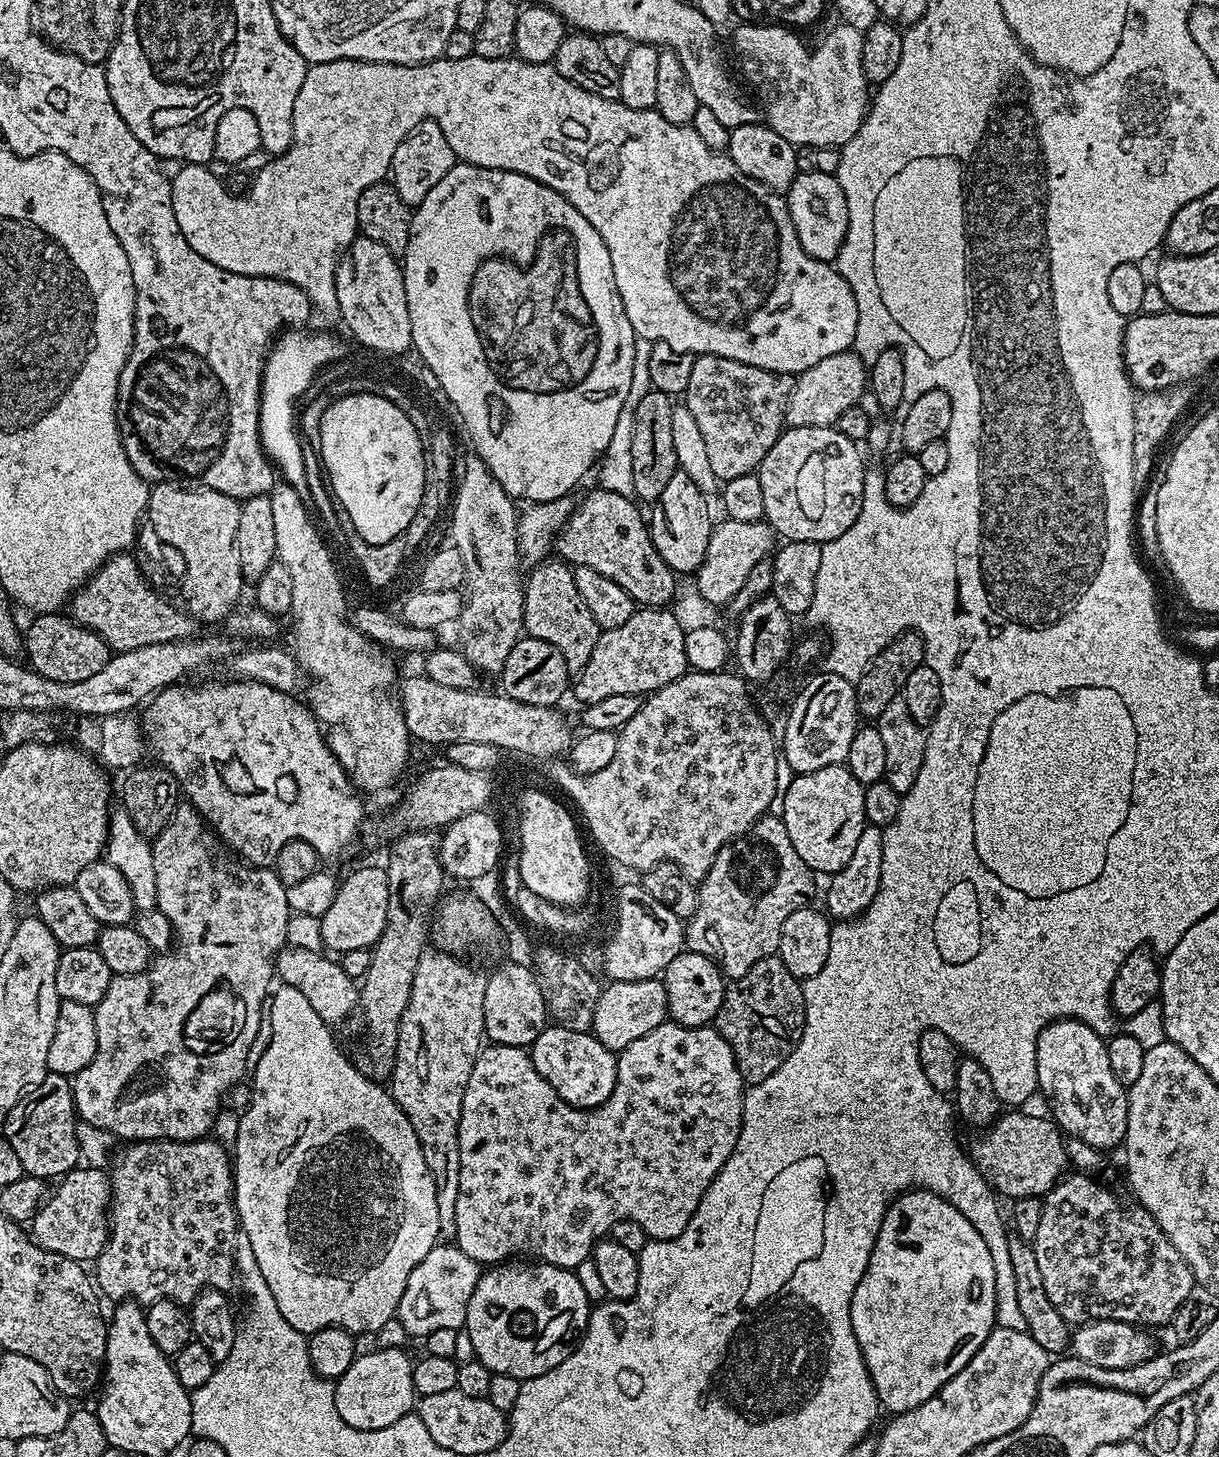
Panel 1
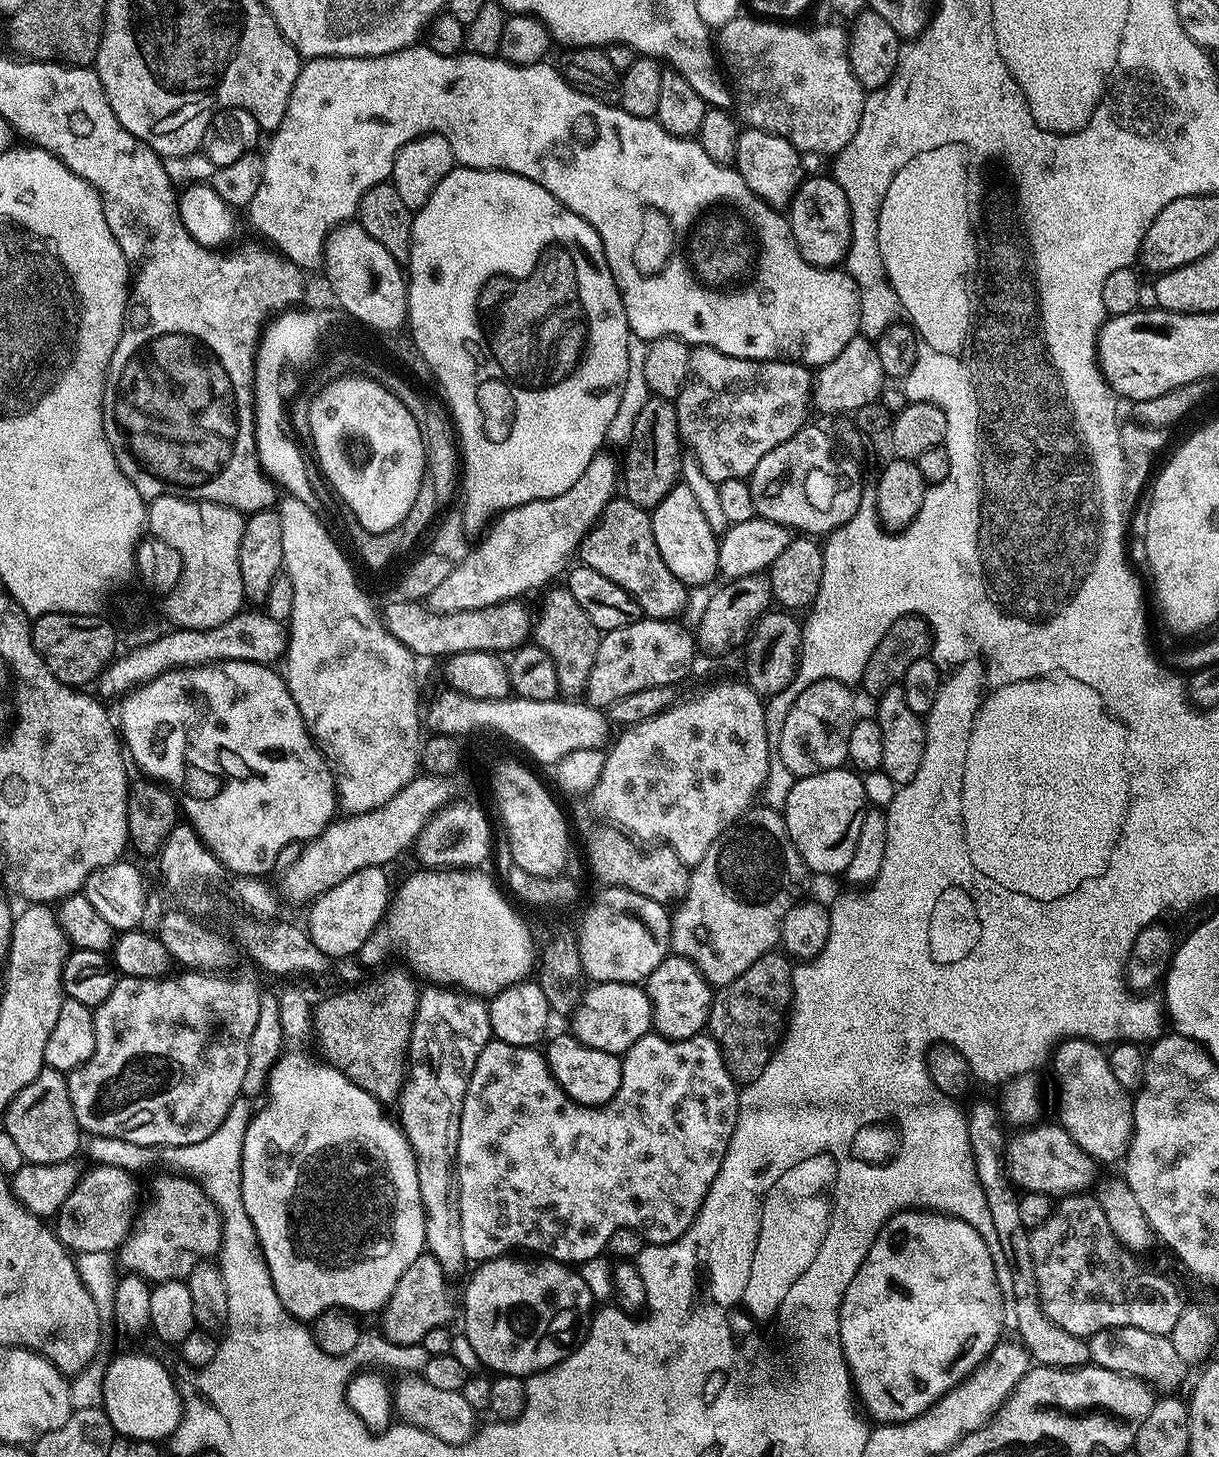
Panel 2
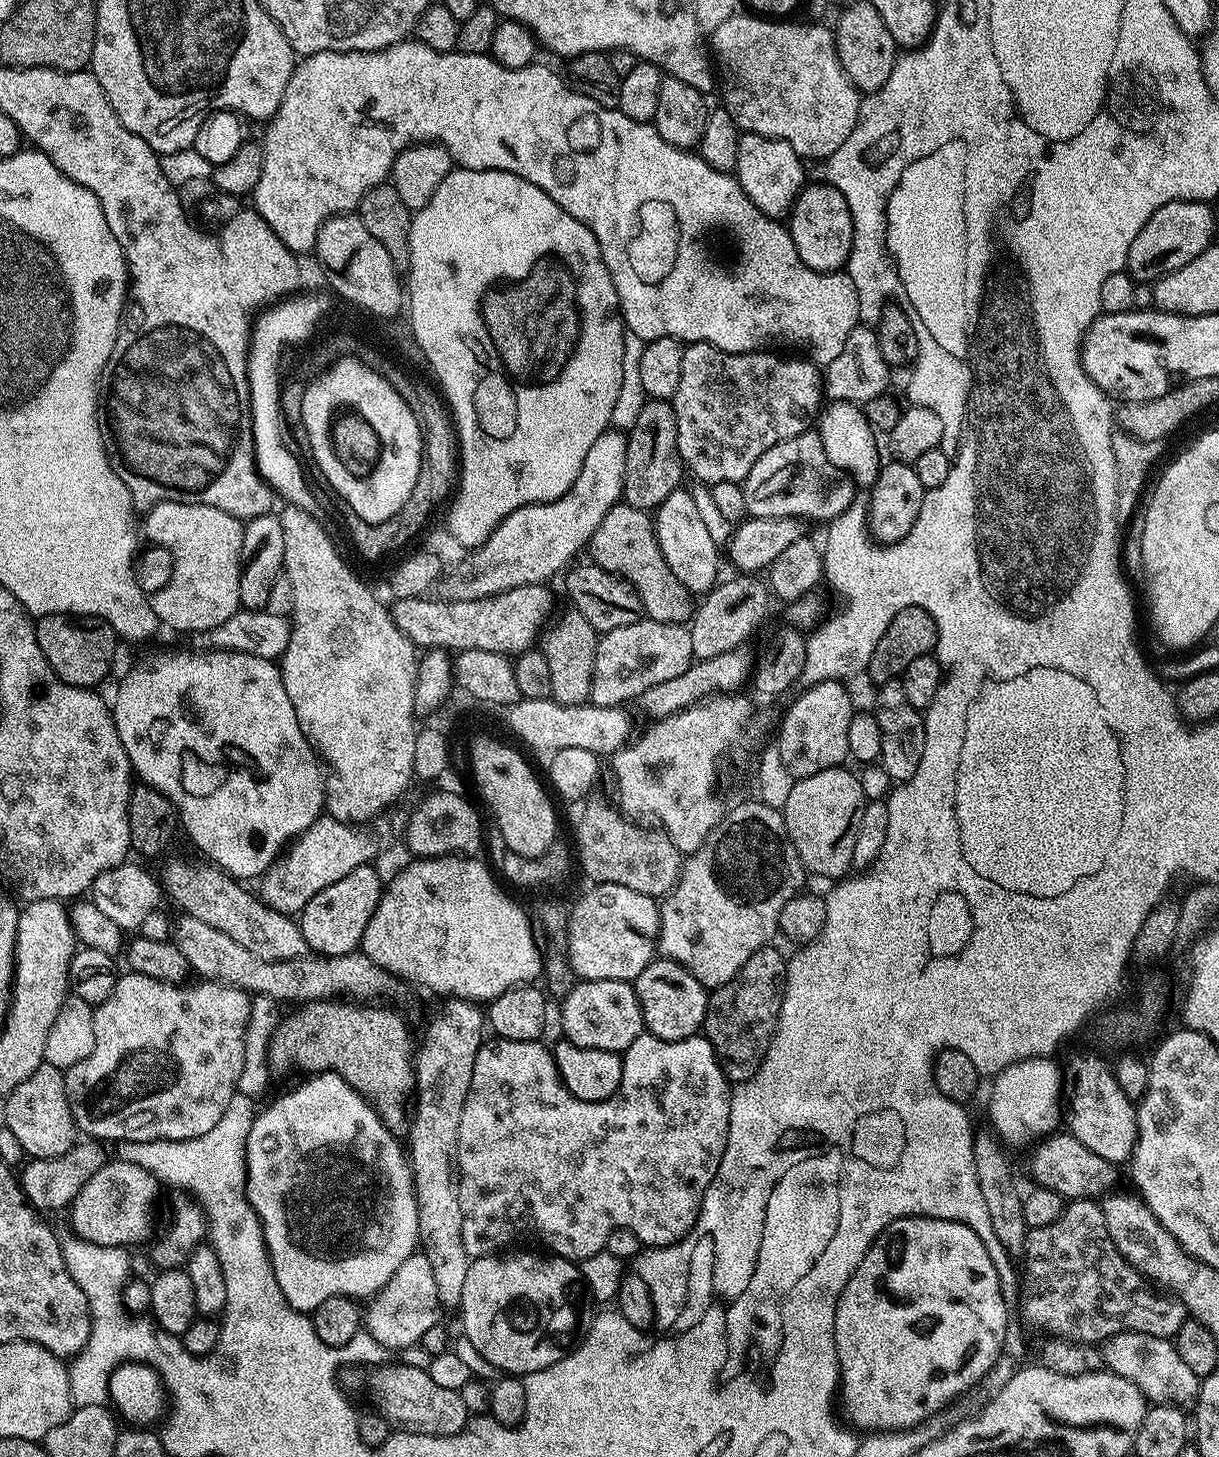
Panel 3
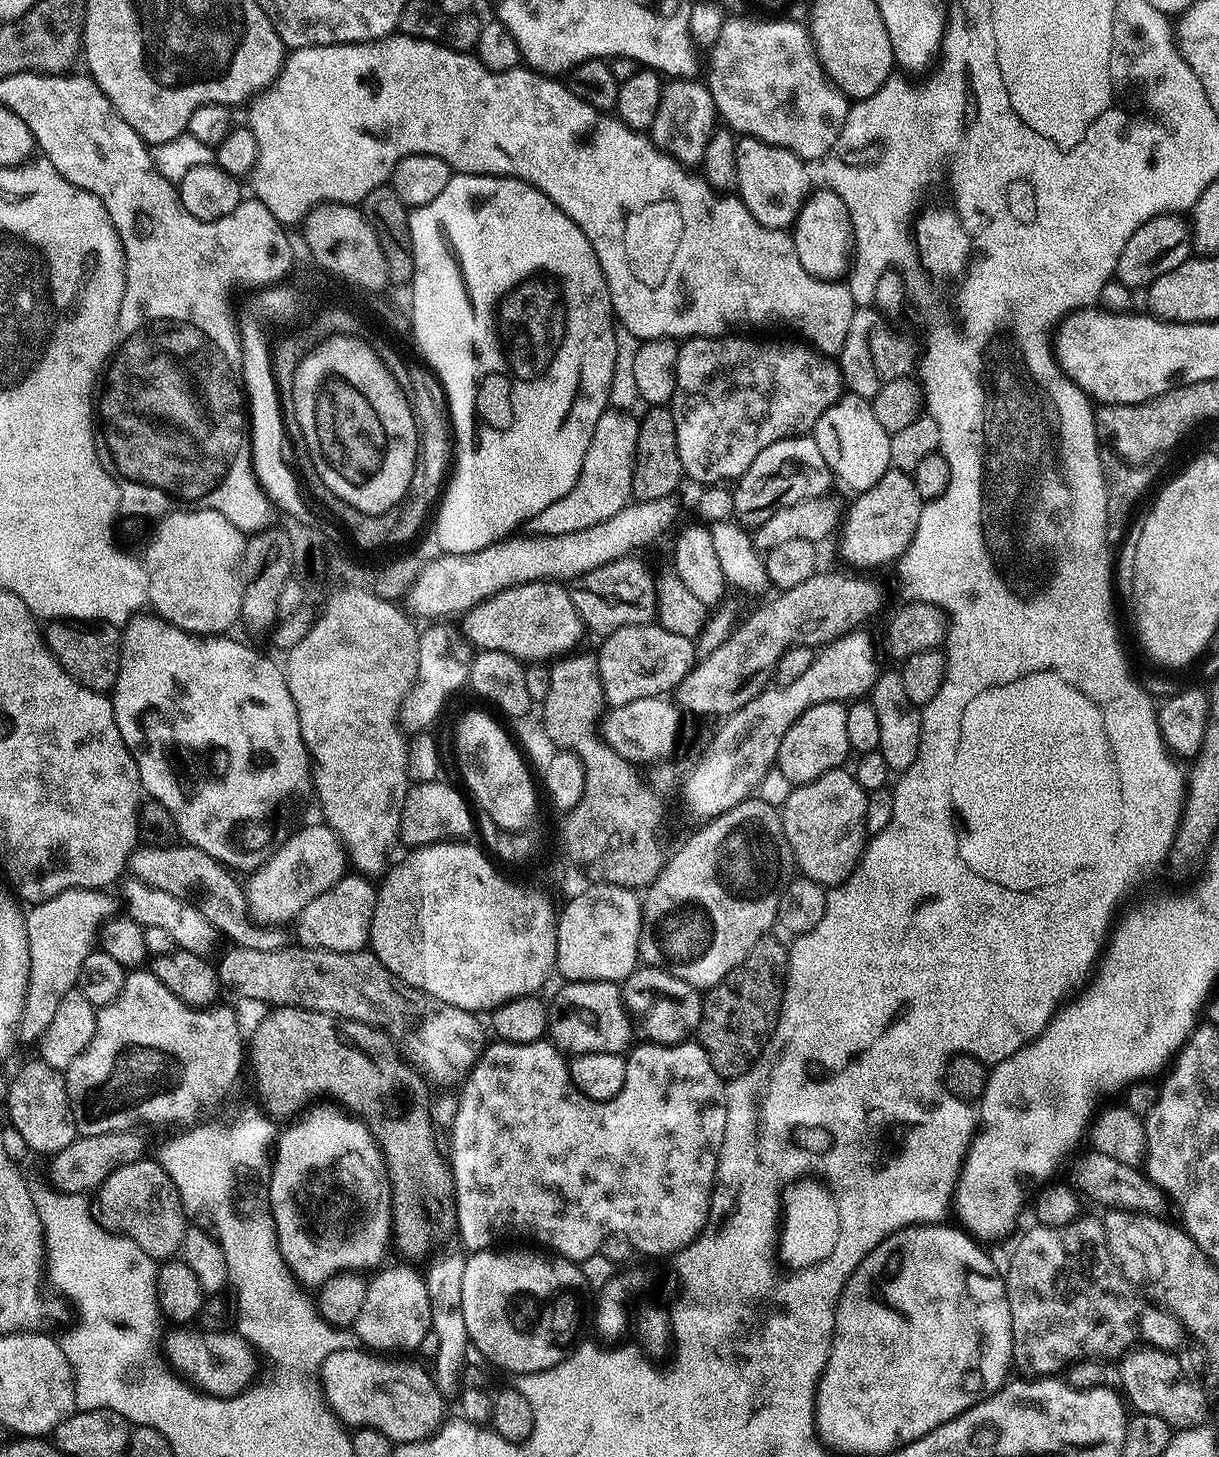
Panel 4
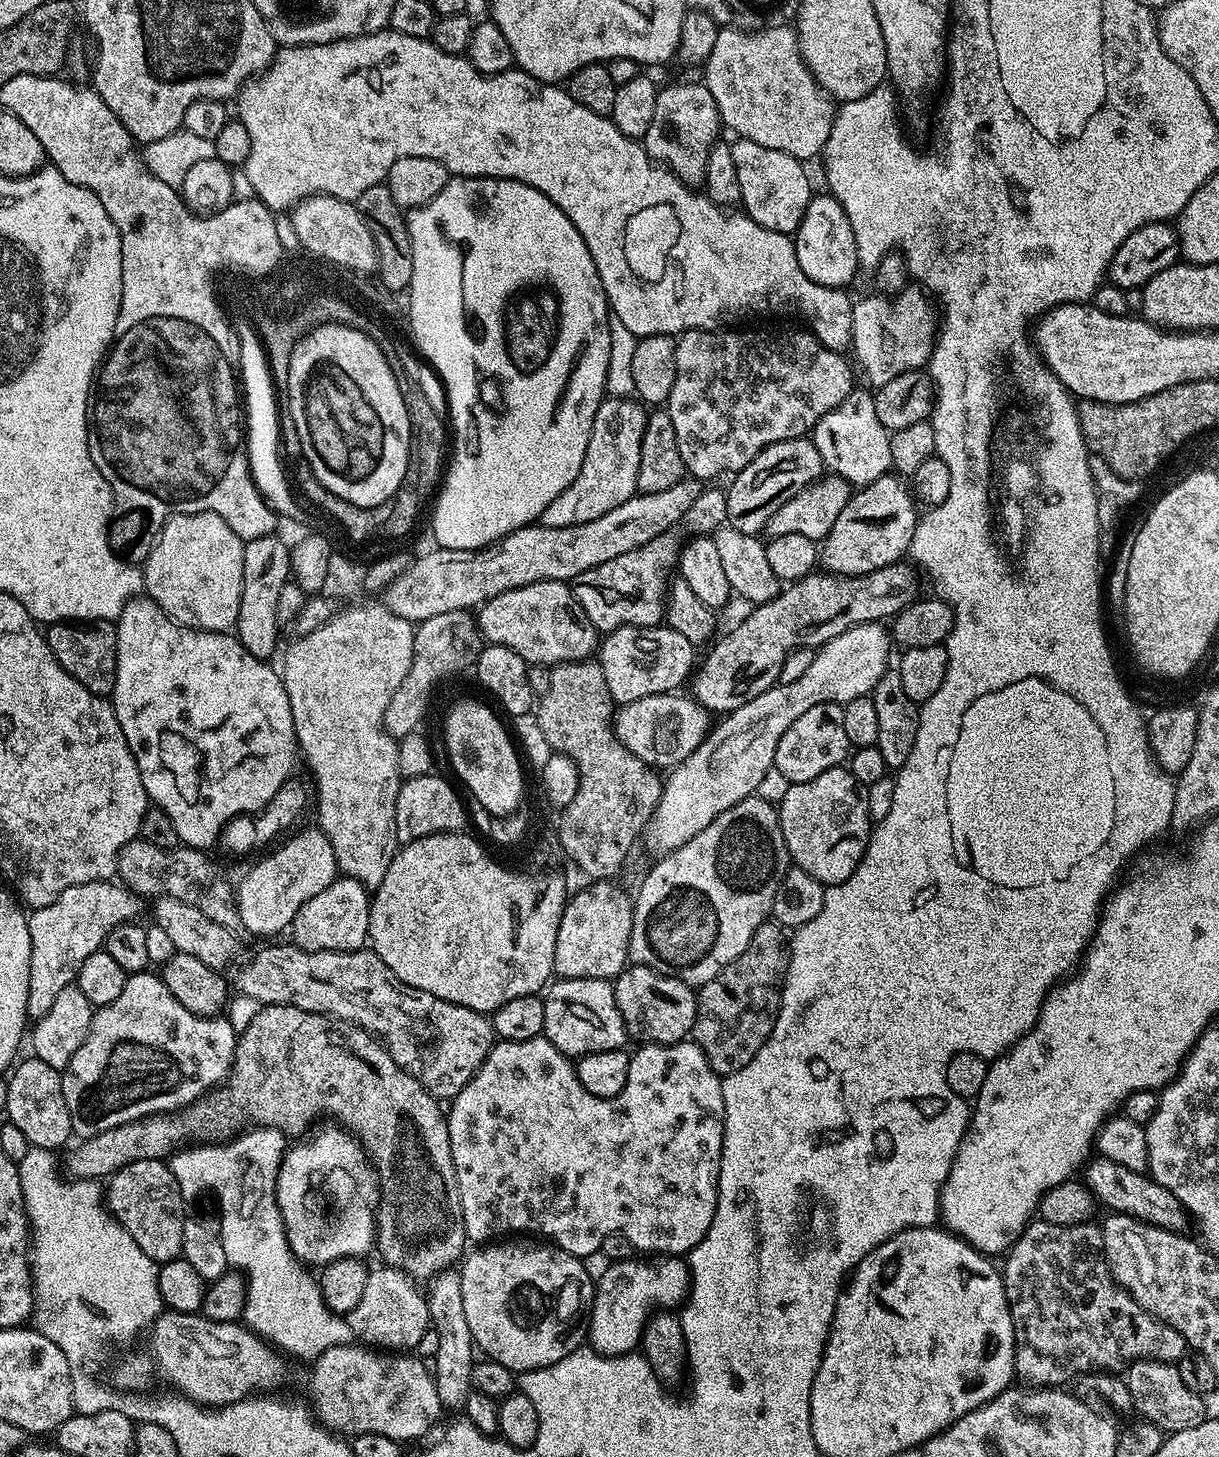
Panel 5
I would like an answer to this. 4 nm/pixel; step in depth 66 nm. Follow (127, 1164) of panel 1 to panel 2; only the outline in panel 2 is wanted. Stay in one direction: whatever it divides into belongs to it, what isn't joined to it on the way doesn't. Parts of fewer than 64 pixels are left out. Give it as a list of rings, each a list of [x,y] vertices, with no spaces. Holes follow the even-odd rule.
[[[176,1174],[180,1176],[156,1176],[152,1180],[152,1189],[148,1192],[148,1201],[144,1204],[144,1209],[139,1209],[138,1215],[133,1219],[130,1231],[124,1239],[124,1243],[118,1249],[118,1264],[124,1267],[129,1273],[137,1273],[148,1282],[159,1282],[161,1280],[184,1280],[197,1266],[198,1257],[196,1252],[212,1252],[212,1254],[219,1253],[220,1243],[222,1242],[222,1230],[224,1223],[220,1221],[220,1211],[214,1206],[214,1202],[207,1194],[204,1193],[204,1187],[188,1174]]]

